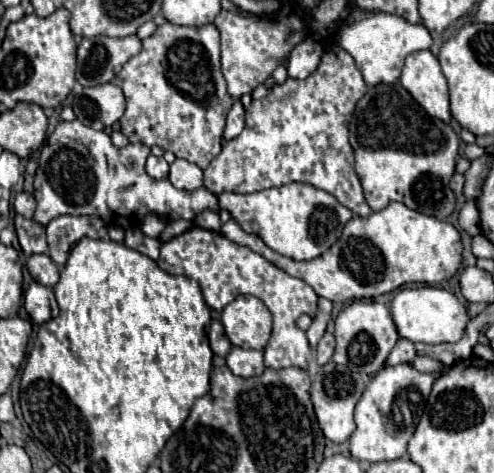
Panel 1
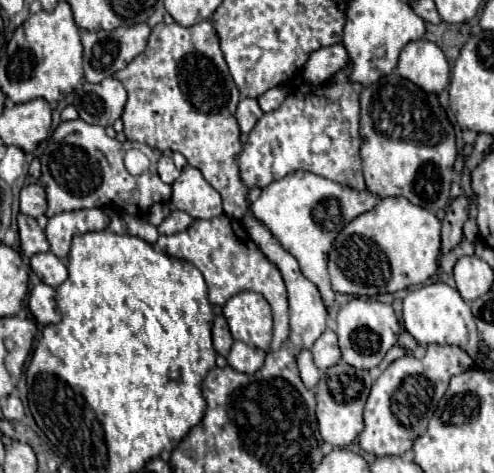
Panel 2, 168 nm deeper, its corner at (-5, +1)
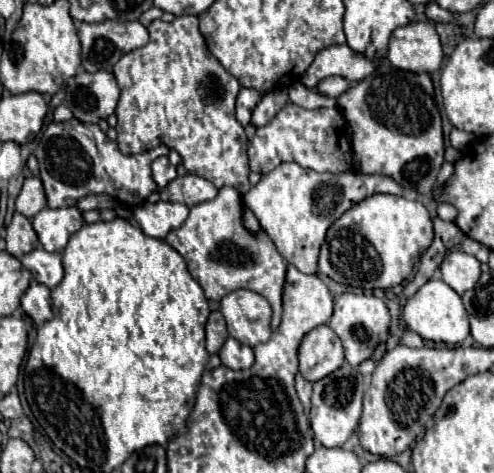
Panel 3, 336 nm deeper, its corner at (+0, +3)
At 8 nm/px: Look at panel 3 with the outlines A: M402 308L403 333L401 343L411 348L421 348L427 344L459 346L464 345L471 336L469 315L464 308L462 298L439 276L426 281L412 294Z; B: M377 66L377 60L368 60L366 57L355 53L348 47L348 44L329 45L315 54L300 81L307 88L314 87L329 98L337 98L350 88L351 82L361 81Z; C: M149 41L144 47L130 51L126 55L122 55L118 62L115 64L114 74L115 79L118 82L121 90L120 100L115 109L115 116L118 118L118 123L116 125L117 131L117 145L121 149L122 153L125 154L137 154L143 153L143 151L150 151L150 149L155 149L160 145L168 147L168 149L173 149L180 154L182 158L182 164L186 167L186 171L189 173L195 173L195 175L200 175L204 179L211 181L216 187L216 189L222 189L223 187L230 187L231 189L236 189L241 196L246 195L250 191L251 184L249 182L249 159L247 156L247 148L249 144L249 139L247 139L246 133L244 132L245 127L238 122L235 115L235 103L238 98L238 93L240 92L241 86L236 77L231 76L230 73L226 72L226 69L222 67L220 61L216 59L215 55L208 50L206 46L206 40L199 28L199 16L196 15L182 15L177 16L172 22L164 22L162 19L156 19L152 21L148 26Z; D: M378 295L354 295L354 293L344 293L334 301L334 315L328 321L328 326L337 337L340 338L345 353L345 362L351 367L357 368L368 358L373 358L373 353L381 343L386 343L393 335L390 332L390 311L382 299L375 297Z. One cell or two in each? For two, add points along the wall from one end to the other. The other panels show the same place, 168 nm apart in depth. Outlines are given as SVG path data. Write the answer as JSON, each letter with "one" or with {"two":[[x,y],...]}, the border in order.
{"A":{"two":[[404,328],[413,330],[427,343]]},"B":{"two":[[350,82],[341,75],[332,75],[323,79],[317,87]]},"C":"one","D":"one"}

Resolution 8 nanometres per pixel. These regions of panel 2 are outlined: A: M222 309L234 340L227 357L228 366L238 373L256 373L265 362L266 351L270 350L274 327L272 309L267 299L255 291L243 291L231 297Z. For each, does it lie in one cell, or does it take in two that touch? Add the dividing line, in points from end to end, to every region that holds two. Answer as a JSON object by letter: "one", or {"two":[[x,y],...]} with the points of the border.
{"A":{"two":[[234,340],[241,340],[265,351]]}}

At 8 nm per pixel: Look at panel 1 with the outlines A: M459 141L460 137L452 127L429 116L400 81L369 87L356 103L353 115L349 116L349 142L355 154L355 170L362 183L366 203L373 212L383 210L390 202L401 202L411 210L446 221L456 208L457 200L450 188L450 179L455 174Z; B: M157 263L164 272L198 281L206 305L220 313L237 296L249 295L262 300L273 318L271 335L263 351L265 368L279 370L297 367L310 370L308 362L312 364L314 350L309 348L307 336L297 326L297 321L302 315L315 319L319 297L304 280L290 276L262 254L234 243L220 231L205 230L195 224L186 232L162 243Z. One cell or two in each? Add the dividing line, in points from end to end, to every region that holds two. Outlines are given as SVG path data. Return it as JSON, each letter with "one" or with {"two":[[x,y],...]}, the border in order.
{"A":"one","B":"one"}

